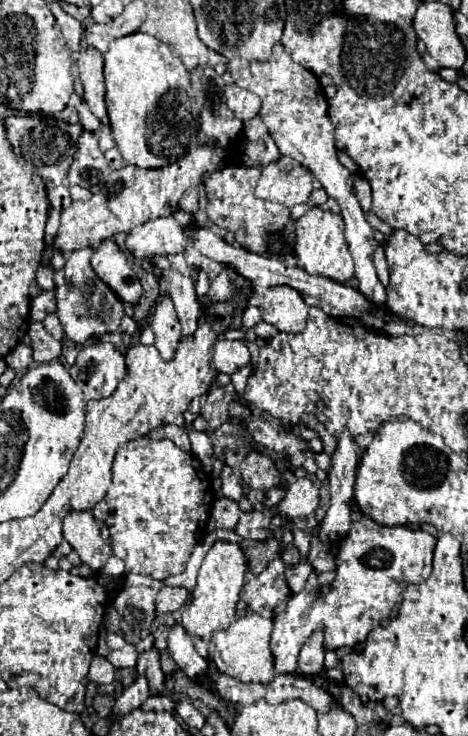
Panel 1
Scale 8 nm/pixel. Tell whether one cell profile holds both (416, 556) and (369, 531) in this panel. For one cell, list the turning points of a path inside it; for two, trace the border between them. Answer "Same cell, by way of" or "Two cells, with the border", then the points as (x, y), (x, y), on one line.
Same cell, by way of (411, 552), (388, 542)

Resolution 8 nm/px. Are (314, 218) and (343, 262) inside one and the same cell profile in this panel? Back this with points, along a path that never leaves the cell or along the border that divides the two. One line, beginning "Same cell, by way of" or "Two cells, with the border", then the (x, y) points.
Same cell, by way of (323, 239), (323, 247)

